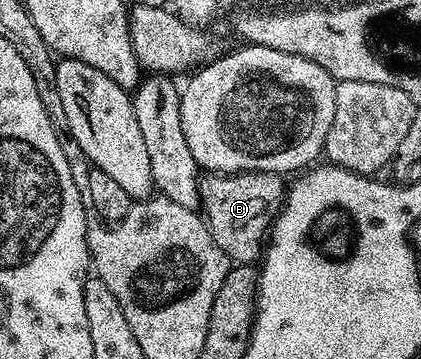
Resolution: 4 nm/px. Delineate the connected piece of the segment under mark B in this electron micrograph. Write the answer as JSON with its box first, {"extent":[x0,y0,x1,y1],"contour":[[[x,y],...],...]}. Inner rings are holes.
{"extent":[198,171,288,265],"contour":[[[238,171],[235,175],[206,173],[198,181],[198,202],[201,214],[206,221],[206,228],[212,233],[212,241],[220,245],[227,259],[234,265],[254,265],[263,258],[264,244],[267,242],[270,229],[277,219],[288,190],[282,184],[283,176],[273,171]]]}

